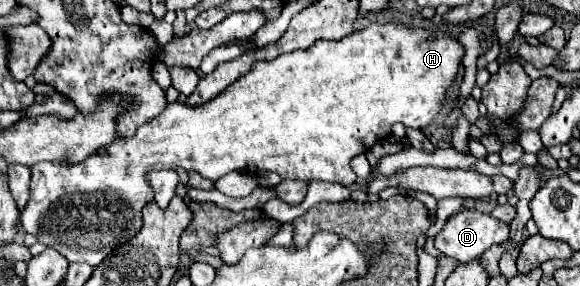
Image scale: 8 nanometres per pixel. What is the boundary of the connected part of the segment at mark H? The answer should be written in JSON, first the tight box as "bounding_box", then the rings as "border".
{"bounding_box":[19,24,465,268],"border":[[[369,24],[365,30],[353,32],[353,34],[345,36],[345,38],[341,38],[341,40],[319,40],[309,50],[297,50],[297,52],[291,52],[291,54],[281,54],[281,56],[277,56],[271,62],[257,62],[257,64],[251,66],[251,70],[245,76],[237,78],[219,96],[215,96],[213,100],[209,100],[209,102],[205,102],[201,106],[189,106],[189,104],[181,104],[181,102],[167,104],[167,108],[157,118],[153,118],[151,122],[147,122],[141,128],[137,128],[137,132],[133,136],[115,138],[105,148],[105,154],[91,154],[89,158],[85,158],[83,162],[77,162],[77,164],[71,164],[67,160],[33,164],[33,168],[31,168],[31,186],[29,186],[31,194],[29,194],[29,200],[27,200],[25,208],[19,212],[21,230],[27,232],[27,234],[33,234],[39,244],[45,244],[47,248],[55,248],[61,256],[65,256],[69,260],[69,264],[85,262],[85,264],[95,268],[113,250],[117,250],[119,246],[127,244],[141,230],[141,226],[143,226],[141,208],[153,200],[153,190],[151,190],[151,186],[149,186],[149,182],[145,178],[151,170],[183,168],[185,172],[199,172],[203,178],[209,178],[213,182],[219,180],[221,176],[229,174],[229,172],[235,172],[235,170],[247,172],[247,174],[277,172],[281,176],[281,180],[289,180],[289,178],[291,180],[293,178],[299,178],[299,180],[325,180],[325,182],[337,182],[337,184],[343,184],[343,186],[353,186],[355,180],[357,180],[357,176],[355,176],[355,172],[351,170],[351,164],[349,164],[353,156],[363,154],[373,144],[385,140],[385,136],[391,134],[391,126],[397,124],[397,122],[401,122],[401,124],[405,124],[409,128],[419,128],[421,130],[439,114],[441,100],[445,98],[447,88],[453,84],[453,80],[457,76],[457,70],[459,70],[463,54],[465,54],[463,46],[455,38],[447,36],[445,32],[415,30],[415,28],[405,28],[401,24]]]}

